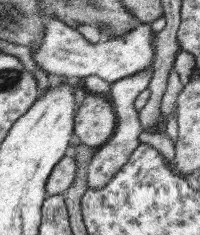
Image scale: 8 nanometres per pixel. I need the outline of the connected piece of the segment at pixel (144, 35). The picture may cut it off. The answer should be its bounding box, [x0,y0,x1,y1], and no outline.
[28,16,155,84]

